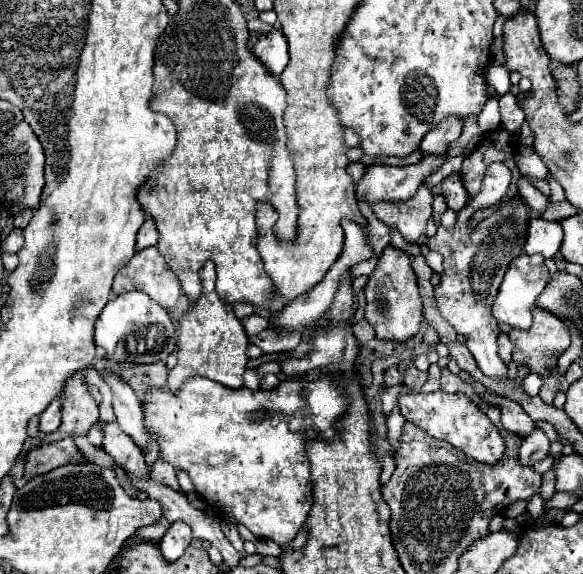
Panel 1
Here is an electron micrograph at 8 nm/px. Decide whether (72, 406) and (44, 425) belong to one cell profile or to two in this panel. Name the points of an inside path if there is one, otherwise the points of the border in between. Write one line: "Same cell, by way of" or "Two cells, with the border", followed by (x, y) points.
Two cells, with the border (45, 434), (53, 433), (53, 431), (56, 431), (57, 427), (59, 427), (59, 425), (61, 424), (61, 395)

